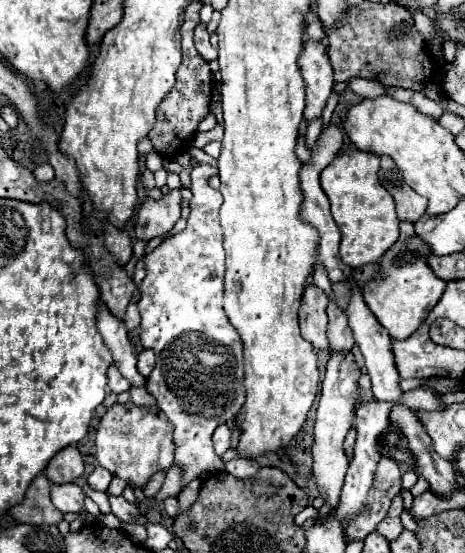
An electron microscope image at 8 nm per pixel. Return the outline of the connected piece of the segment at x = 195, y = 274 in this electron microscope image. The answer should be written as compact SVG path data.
M198 163L194 169L192 169L192 201L190 201L190 217L188 217L188 225L182 233L178 235L170 235L168 239L164 239L152 253L148 253L144 257L144 267L146 267L146 277L140 285L140 291L142 291L142 299L138 303L138 311L140 311L140 317L142 317L142 323L140 323L140 341L142 341L142 347L144 349L152 349L156 353L156 367L152 371L152 375L148 377L148 393L158 401L158 407L166 413L168 421L174 425L174 433L172 433L172 441L176 445L176 461L174 465L182 469L182 485L186 487L192 479L198 479L202 471L210 471L210 473L220 473L224 471L224 461L214 453L214 447L212 447L212 433L214 429L220 425L220 423L228 423L232 419L236 419L242 403L244 403L244 369L242 369L242 341L238 337L238 333L232 329L232 325L228 323L228 317L224 313L224 275L226 275L226 249L222 247L222 227L220 227L220 219L218 219L218 211L220 211L220 205L222 205L222 195L220 191L212 189L208 185L208 177L218 173L216 167L208 165L208 163Z

